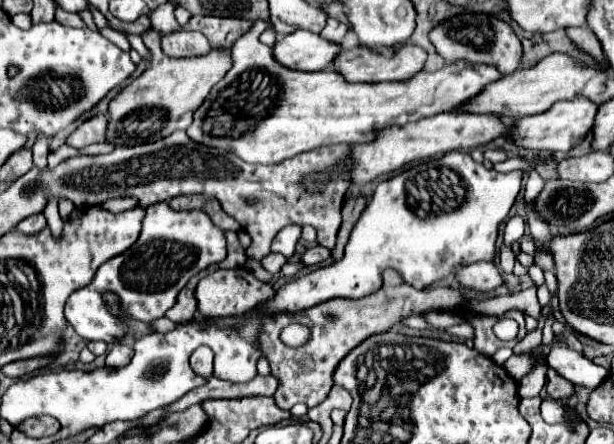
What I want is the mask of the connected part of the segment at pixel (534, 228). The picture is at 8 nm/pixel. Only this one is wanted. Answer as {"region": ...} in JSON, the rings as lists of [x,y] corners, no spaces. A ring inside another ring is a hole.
{"region":[[[528,213],[528,227],[530,227],[532,237],[534,237],[536,241],[544,243],[544,249],[548,251],[548,243],[550,243],[550,239],[552,239],[552,235],[550,235],[550,229],[546,227],[546,223],[542,223],[540,219],[536,219],[534,213]]]}

